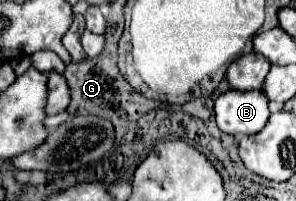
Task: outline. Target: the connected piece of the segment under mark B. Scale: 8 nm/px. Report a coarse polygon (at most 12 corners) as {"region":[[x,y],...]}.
{"region":[[227,90],[215,100],[225,134],[257,134],[269,120],[263,92]]}

